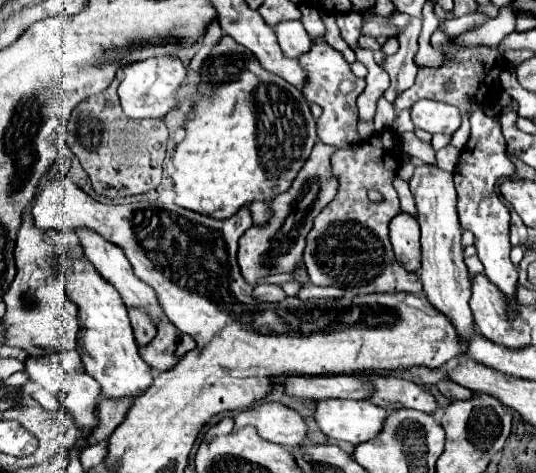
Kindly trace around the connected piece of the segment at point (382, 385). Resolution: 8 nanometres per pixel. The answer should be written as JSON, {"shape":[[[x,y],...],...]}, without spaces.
{"shape":[[[373,375],[367,379],[371,381],[371,385],[375,385],[375,393],[371,401],[379,407],[385,407],[387,411],[417,409],[427,415],[433,415],[439,409],[435,397],[413,381],[407,381],[395,375],[385,375],[385,377]]]}

